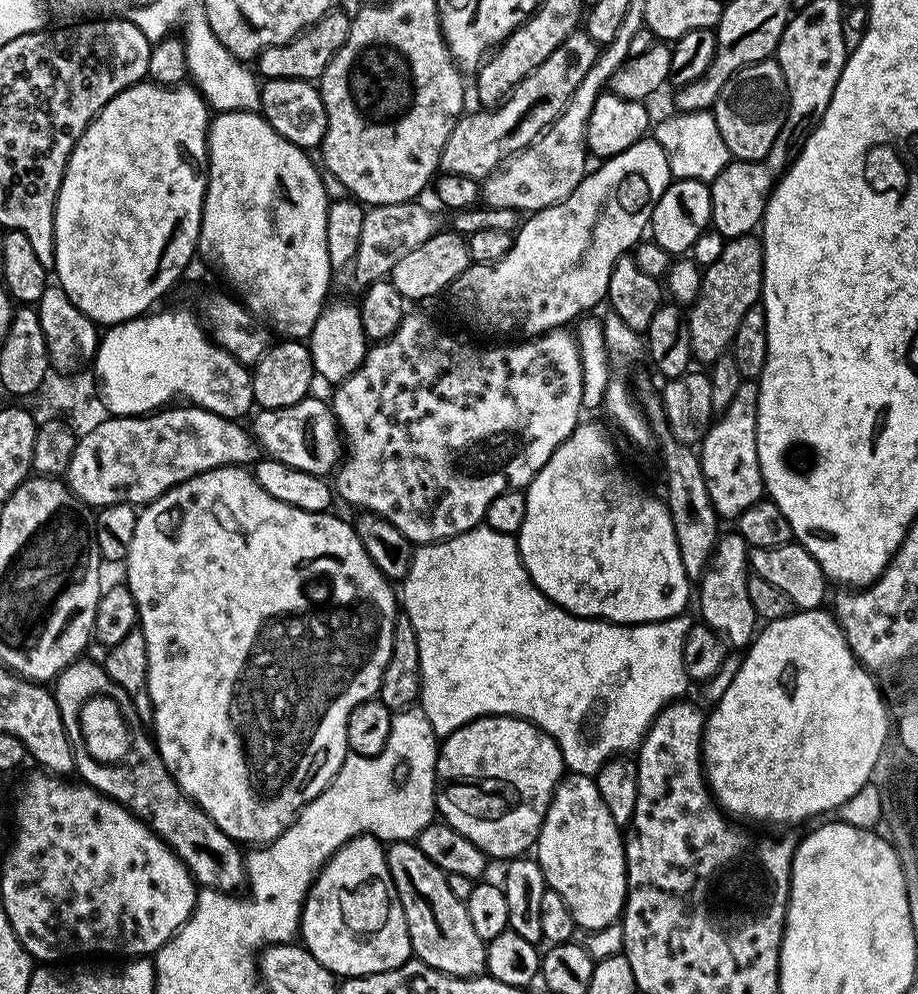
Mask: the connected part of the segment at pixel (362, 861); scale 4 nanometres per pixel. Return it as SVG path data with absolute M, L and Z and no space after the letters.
M355 836L326 861L304 899L298 936L337 978L378 974L413 959L406 914L390 878L385 845L377 837Z

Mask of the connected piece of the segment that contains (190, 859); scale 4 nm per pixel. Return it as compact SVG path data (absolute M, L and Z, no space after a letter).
M88 659L75 660L70 666L63 668L54 681L54 695L58 702L58 710L62 714L62 722L66 726L66 734L72 747L74 772L80 775L77 777L88 787L101 792L103 796L109 796L110 799L123 804L143 824L147 824L153 832L157 832L172 847L176 857L188 867L188 873L200 888L213 888L229 894L239 893L246 884L245 853L242 851L241 845L229 838L193 800L189 800L184 795L178 782L174 782L170 770L166 770L153 737L149 733L147 736L140 728L131 732L126 721L111 716L104 708L84 708L91 700L112 700L113 706L122 715L130 716L130 718L136 716L136 707L132 705L130 694L126 694L126 690L122 690L122 686L118 686L112 681L110 674L106 674L103 663L96 661L95 664L94 661Z

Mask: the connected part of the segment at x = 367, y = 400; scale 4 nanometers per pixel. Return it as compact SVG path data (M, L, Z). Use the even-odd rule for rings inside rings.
M409 311L404 321L394 330L394 334L386 340L373 343L362 366L354 374L350 374L341 384L335 385L333 396L330 396L332 413L340 424L346 455L341 459L334 473L334 492L356 510L372 512L376 516L386 518L402 534L411 540L413 545L437 544L440 540L448 540L451 536L462 534L466 530L477 527L483 521L486 510L498 494L509 490L527 489L528 483L546 466L550 454L581 423L582 405L582 358L580 347L576 345L575 335L568 330L546 332L535 338L524 338L520 344L504 344L501 348L479 348L476 344L467 344L459 340L452 332L439 328L428 316L420 312ZM380 360L388 360L385 368L380 368Z

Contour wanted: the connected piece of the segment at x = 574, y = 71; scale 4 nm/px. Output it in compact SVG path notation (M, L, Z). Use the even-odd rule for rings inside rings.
M577 30L542 62L509 94L508 99L496 108L469 111L457 120L450 138L440 155L440 168L450 174L469 176L477 182L495 172L504 161L517 156L523 148L528 148L562 114L566 102L582 83L582 78L589 73L595 60L600 56L601 45L590 38L587 31Z

